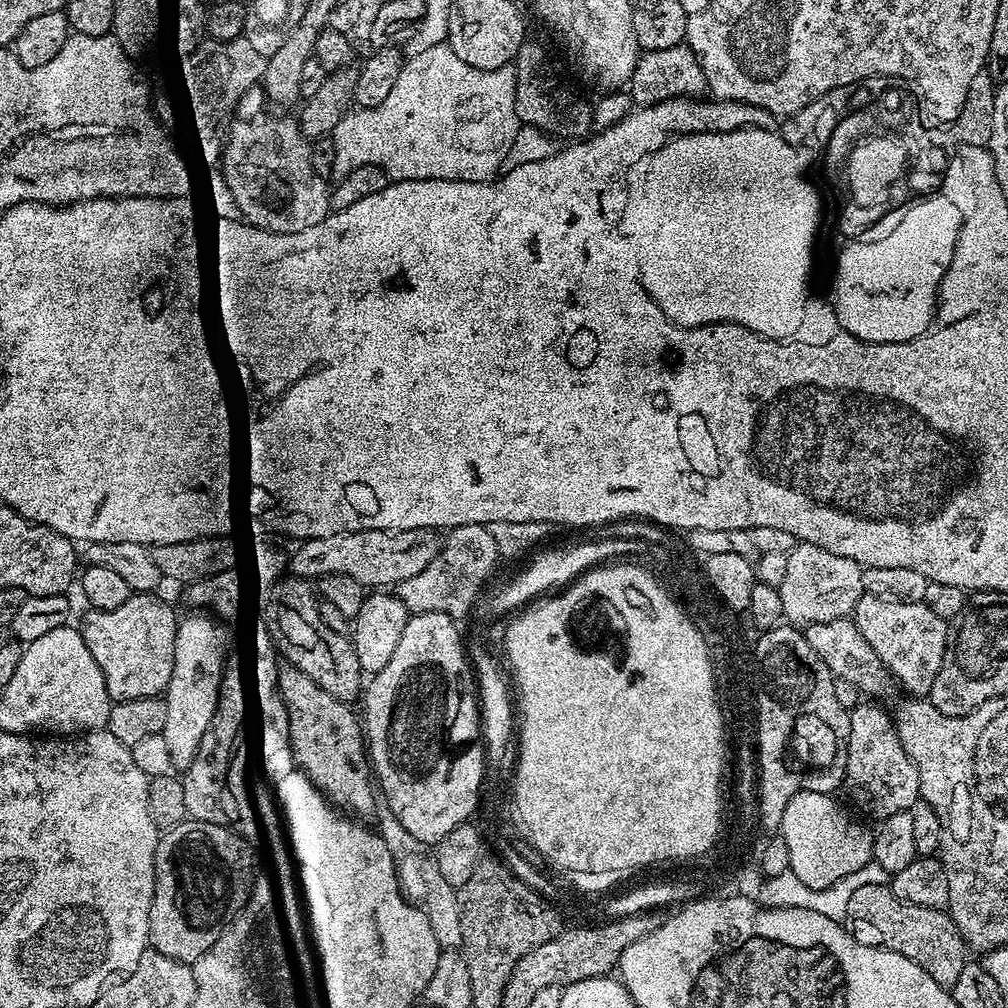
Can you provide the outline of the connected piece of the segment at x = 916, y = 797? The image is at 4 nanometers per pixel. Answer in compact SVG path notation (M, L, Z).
M864 704L851 709L848 721L848 757L842 788L848 791L853 806L868 816L877 816L880 822L907 813L920 800L918 770L906 754L892 718L882 709Z

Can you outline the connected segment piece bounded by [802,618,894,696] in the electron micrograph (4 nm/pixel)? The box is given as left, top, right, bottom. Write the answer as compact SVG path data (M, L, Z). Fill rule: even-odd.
M845 618L831 620L825 624L810 624L803 629L803 643L808 643L807 651L832 671L833 677L845 680L856 688L861 688L868 696L888 696L894 689L892 675L888 673L883 662L870 650L870 644L862 638L855 619ZM841 676L841 677L840 677Z

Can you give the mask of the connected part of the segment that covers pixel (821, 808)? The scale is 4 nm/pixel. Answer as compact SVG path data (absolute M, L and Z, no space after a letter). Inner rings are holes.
M801 790L796 792L786 802L784 813L780 819L779 835L784 836L786 847L789 850L790 871L798 874L798 878L806 886L832 890L839 880L860 872L874 860L874 836L867 832L856 820L851 820L840 809L838 801L824 790Z

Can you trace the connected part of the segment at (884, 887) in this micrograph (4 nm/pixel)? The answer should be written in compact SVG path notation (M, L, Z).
M884 883L864 884L854 889L844 912L848 915L847 927L858 943L871 948L889 948L910 958L910 962L922 966L922 970L939 984L951 986L958 982L958 974L962 974L966 962L966 945L953 935L952 918L947 911L902 902L902 898L895 896L891 887Z

